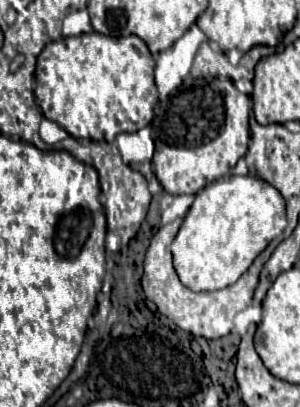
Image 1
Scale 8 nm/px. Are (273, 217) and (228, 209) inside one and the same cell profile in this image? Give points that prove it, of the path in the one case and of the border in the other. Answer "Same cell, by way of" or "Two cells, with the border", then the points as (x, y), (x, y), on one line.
Same cell, by way of (254, 206)

